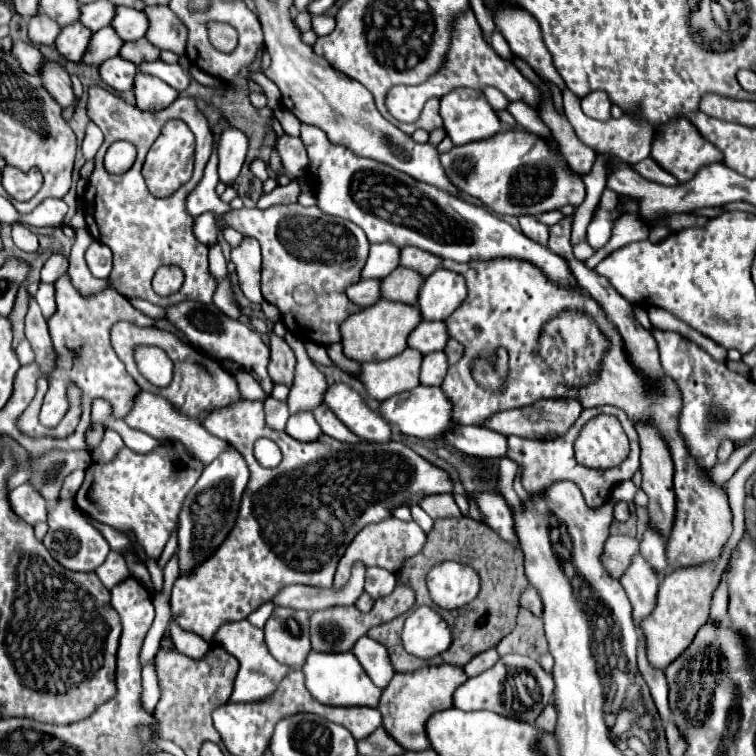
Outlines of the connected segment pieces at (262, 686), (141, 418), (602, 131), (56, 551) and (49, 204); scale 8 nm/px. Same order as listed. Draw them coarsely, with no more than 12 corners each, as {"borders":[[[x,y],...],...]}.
{"borders":[[[248,620],[212,643],[234,650],[234,702],[264,700],[288,674]],[[142,392],[126,424],[180,440],[204,466],[226,448],[164,396]],[[564,90],[564,114],[594,152],[628,164],[650,156],[646,122],[592,120]],[[72,500],[48,508],[44,546],[68,570],[92,572],[108,542]],[[48,198],[32,214],[20,218],[30,226],[56,226],[66,216],[66,204]]]}

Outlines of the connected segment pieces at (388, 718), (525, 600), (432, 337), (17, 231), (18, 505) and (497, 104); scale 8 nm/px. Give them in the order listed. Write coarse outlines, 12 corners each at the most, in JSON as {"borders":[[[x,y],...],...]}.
{"borders":[[[460,666],[396,674],[378,706],[406,750],[432,748],[426,722],[452,708]],[[532,586],[520,596],[520,604],[536,616],[542,614],[542,600]],[[420,322],[408,346],[430,354],[450,340],[444,322]],[[20,222],[12,224],[14,244],[38,250],[38,236]],[[28,484],[8,492],[12,512],[28,524],[46,520],[44,498]],[[484,88],[494,110],[504,110],[508,98],[496,88]]]}

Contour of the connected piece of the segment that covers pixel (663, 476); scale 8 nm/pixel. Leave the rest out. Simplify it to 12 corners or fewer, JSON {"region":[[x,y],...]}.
{"region":[[648,424],[636,426],[642,446],[642,490],[650,524],[668,538],[674,520],[674,466]]}

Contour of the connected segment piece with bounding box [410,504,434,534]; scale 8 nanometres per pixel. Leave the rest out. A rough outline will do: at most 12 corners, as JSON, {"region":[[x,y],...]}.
{"region":[[414,504],[412,518],[428,534],[434,526],[430,518],[418,504]]}

